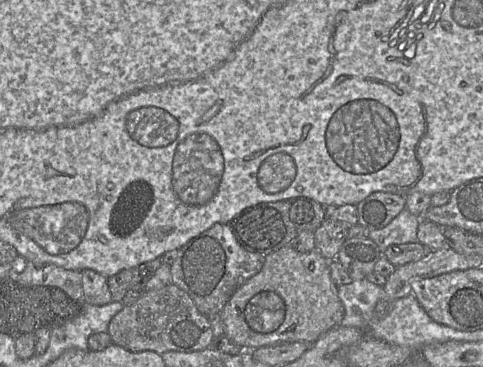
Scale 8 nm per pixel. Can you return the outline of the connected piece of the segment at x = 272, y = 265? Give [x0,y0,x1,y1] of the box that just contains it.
[220,245,344,350]

